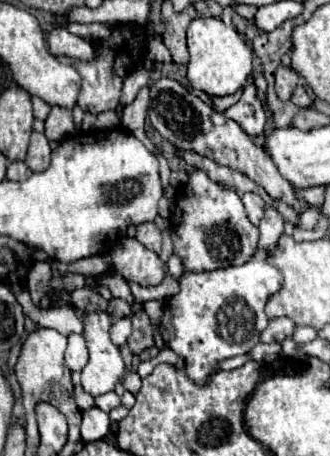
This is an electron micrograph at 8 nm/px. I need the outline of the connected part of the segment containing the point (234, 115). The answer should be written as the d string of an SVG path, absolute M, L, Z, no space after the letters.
M247 83L243 87L241 99L233 107L229 107L229 109L221 113L227 115L229 119L237 121L241 125L241 129L245 133L249 133L251 137L261 137L263 131L265 131L267 115L265 115L263 105L259 103L259 99L255 95L255 85L253 83Z

